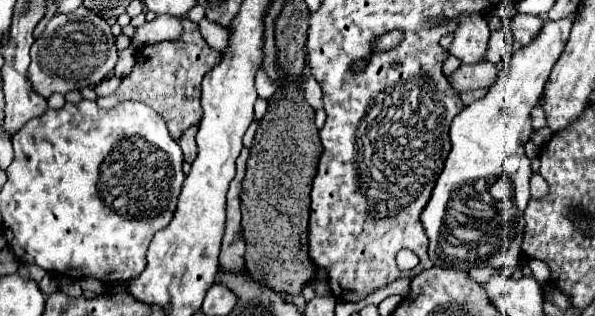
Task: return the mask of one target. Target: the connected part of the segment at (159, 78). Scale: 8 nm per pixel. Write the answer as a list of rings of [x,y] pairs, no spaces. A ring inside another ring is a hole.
[[[182,19],[184,33],[180,41],[166,41],[166,43],[154,43],[138,49],[136,65],[132,67],[132,73],[122,79],[116,93],[110,97],[98,97],[98,107],[110,109],[122,101],[140,101],[148,107],[152,107],[158,115],[164,117],[166,127],[172,135],[172,139],[180,139],[180,135],[198,119],[202,119],[202,105],[200,105],[200,83],[216,63],[222,61],[222,53],[208,47],[208,43],[202,39],[198,25],[190,19]]]

